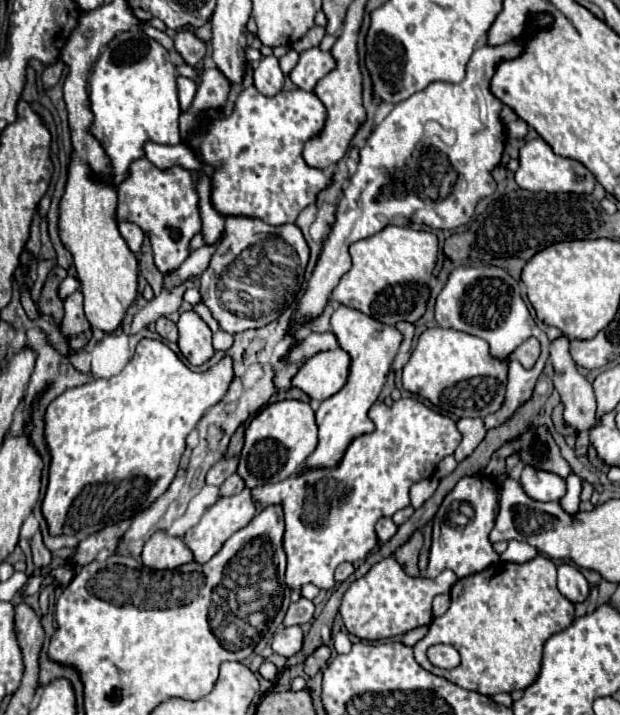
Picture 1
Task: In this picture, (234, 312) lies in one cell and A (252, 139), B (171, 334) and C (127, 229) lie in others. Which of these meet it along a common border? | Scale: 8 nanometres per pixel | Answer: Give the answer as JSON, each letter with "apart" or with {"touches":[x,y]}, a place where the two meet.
{"A":{"touches":[261,219]},"B":"apart","C":"apart"}

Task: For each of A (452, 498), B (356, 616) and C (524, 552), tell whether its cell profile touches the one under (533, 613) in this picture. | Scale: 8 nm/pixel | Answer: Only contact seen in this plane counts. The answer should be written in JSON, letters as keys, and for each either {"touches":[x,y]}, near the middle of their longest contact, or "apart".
{"A":{"touches":[479,571]},"B":{"touches":[453,585]},"C":{"touches":[519,562]}}

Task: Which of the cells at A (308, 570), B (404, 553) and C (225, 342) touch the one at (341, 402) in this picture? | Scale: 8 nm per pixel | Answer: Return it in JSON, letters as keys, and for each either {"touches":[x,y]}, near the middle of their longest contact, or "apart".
{"A":{"touches":[349,443]},"B":"apart","C":"apart"}

